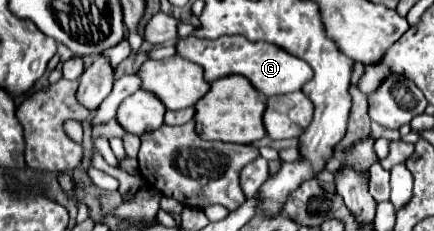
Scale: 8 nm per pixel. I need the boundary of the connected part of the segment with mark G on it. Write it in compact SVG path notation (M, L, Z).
M225 35L219 39L199 39L199 37L181 37L175 43L177 55L181 55L187 61L193 61L203 67L205 81L213 83L215 79L227 77L227 75L243 75L251 81L251 85L261 91L265 97L283 95L291 91L299 91L303 83L311 79L311 67L301 61L299 57L287 53L283 47L265 43L265 41L249 41L243 35Z

